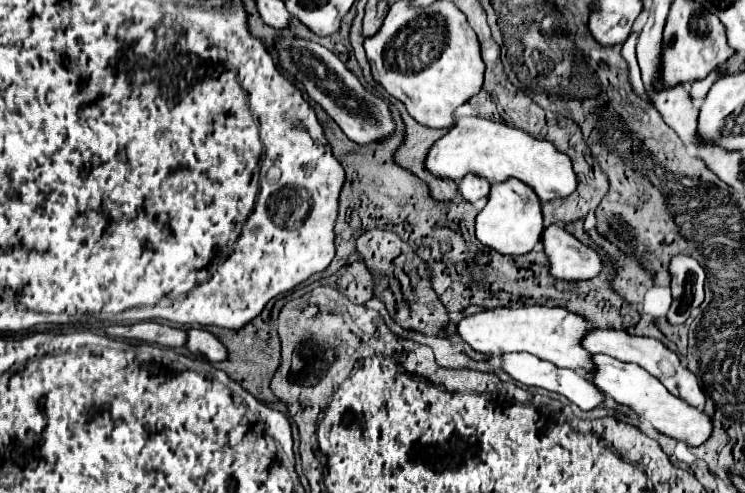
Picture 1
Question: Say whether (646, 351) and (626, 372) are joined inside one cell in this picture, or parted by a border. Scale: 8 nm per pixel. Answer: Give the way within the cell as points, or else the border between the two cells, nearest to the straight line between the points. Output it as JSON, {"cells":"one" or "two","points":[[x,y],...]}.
{"cells":"two","points":[[592,354],[608,355],[625,363],[639,365],[647,373],[659,379],[667,388],[667,391],[670,391],[671,395],[678,396],[678,398]]}

